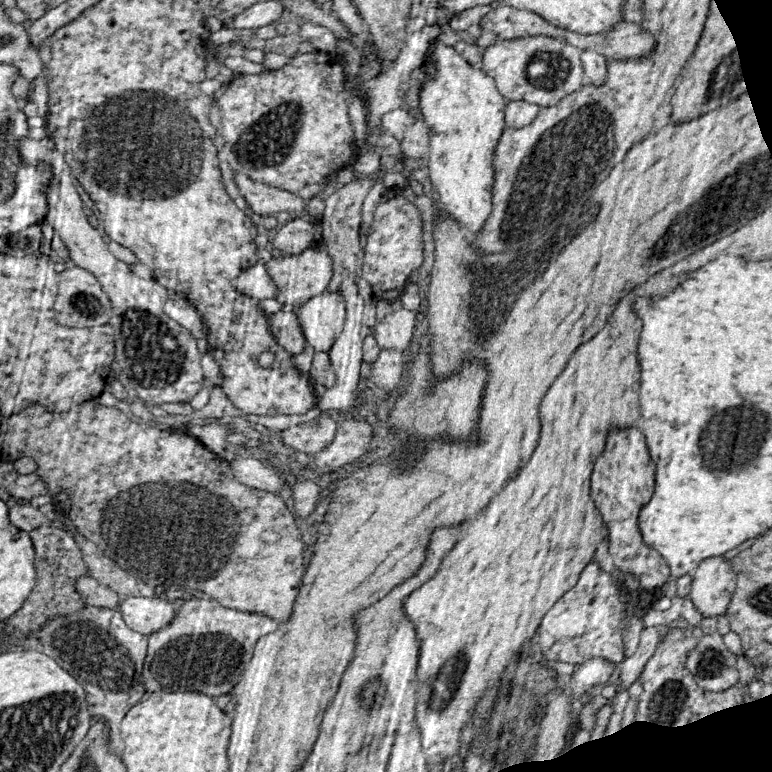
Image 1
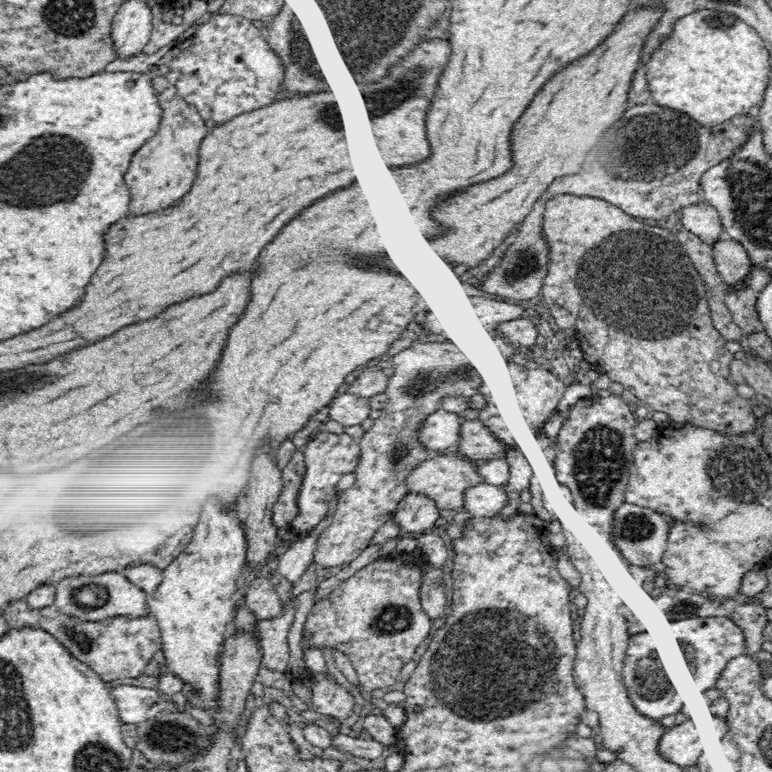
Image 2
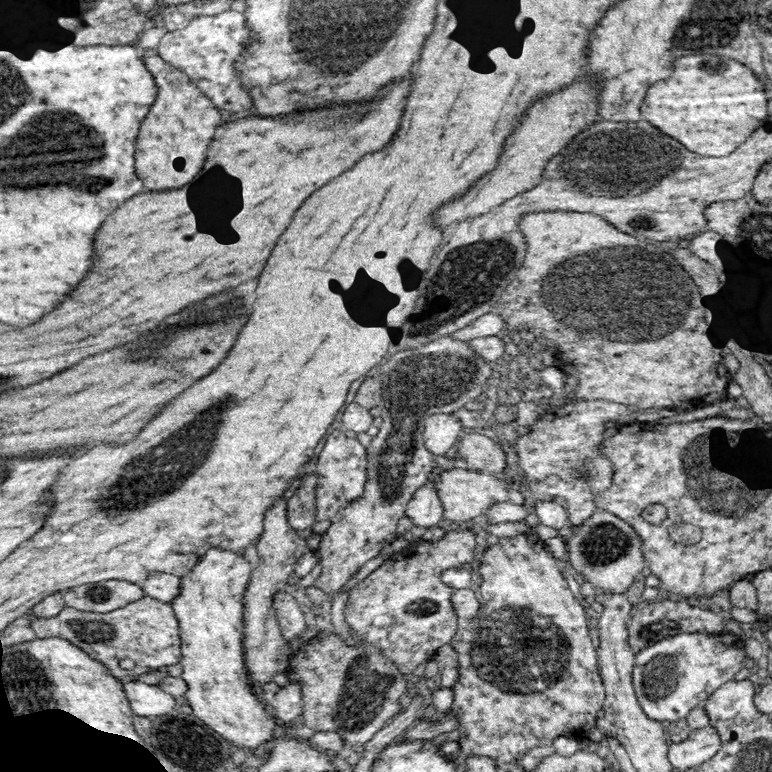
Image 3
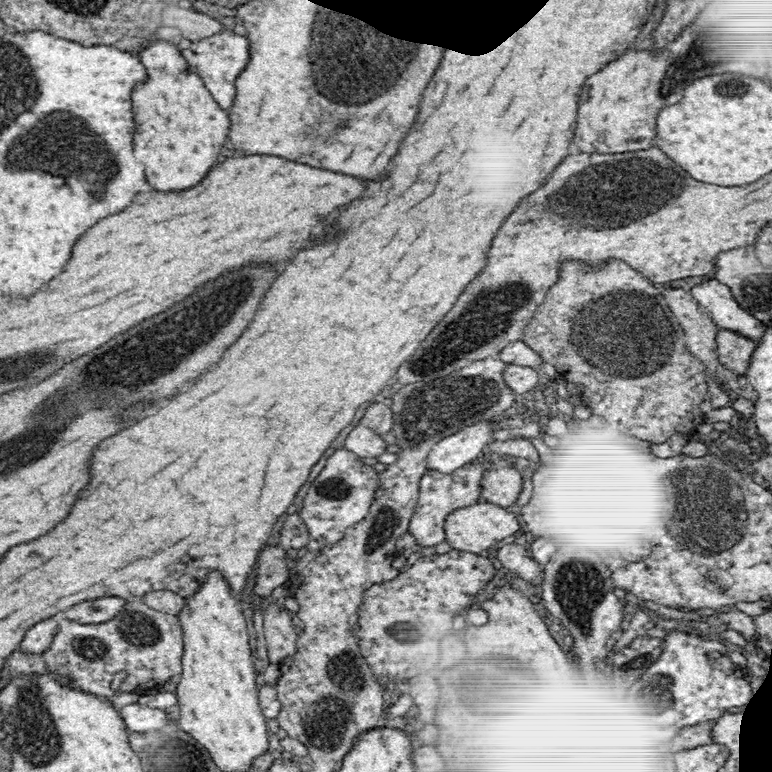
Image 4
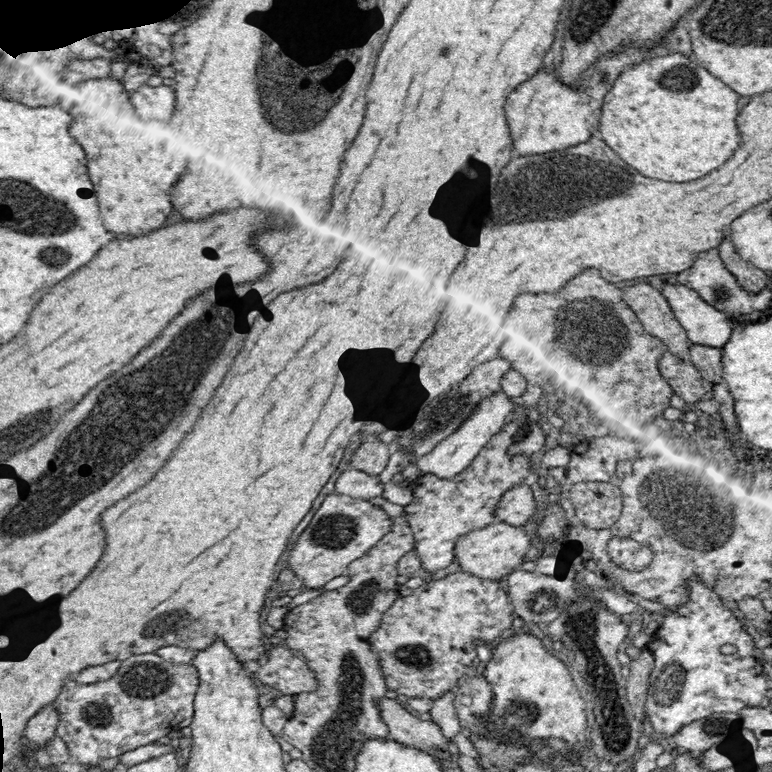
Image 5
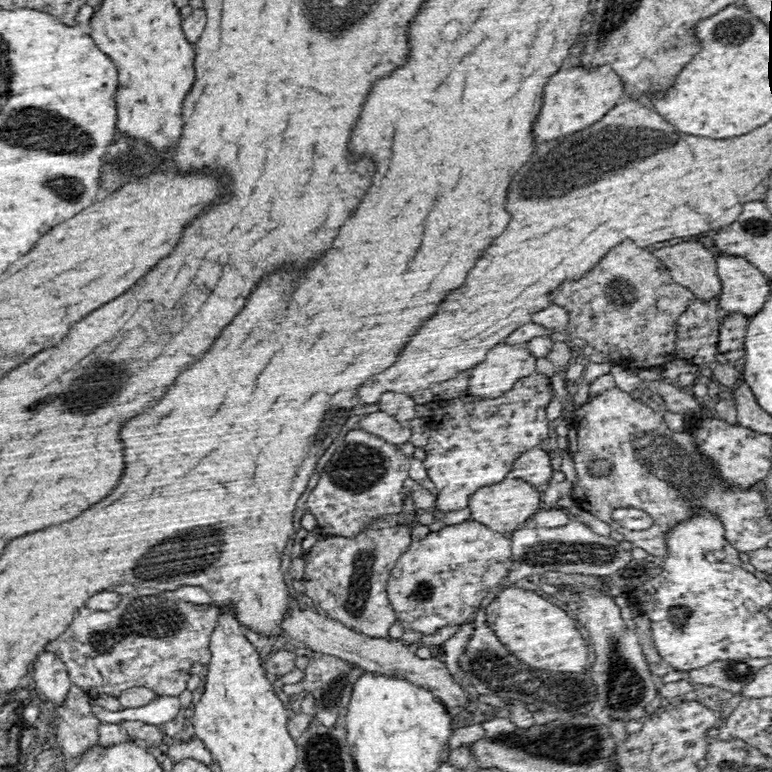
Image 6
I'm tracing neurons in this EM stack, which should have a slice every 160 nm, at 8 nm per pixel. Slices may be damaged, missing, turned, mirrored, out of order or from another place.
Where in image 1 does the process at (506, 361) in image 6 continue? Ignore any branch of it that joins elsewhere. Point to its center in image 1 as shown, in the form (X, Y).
(321, 317)

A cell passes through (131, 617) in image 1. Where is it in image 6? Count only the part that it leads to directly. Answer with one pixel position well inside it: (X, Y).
(744, 287)

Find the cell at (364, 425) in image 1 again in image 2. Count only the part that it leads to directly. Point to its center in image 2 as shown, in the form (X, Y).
(483, 312)

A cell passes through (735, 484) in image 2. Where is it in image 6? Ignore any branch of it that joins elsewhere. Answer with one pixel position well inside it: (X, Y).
(665, 473)

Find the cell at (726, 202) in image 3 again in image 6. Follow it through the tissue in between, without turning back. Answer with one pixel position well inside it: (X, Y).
(754, 235)

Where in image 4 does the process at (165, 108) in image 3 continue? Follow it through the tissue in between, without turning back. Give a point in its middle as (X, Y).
(183, 133)

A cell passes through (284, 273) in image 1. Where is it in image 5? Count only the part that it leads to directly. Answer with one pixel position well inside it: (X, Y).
(493, 551)

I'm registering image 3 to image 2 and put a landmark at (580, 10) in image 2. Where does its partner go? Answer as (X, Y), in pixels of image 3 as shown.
(573, 14)

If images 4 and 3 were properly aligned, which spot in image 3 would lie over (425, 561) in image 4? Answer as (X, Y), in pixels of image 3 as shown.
(434, 533)

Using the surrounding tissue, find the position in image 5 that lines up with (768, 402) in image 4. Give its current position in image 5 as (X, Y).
(744, 396)

